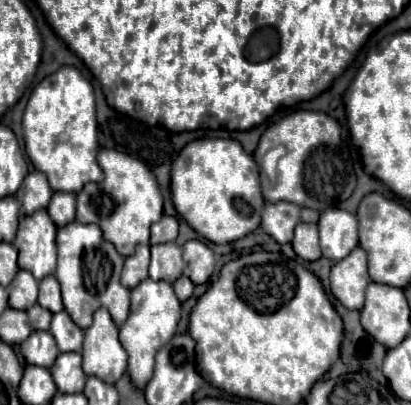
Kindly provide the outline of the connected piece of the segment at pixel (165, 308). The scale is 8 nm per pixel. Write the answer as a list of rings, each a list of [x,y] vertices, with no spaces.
[[[145,279],[135,289],[131,289],[131,311],[127,321],[119,327],[119,341],[129,353],[129,375],[137,387],[145,387],[153,373],[155,353],[175,335],[179,323],[181,303],[173,291],[173,285],[167,281]]]

